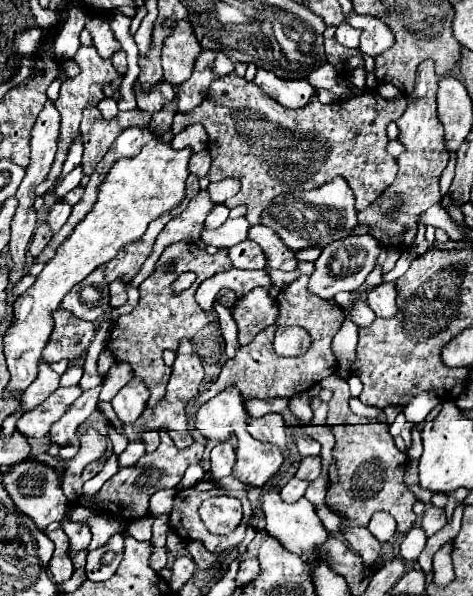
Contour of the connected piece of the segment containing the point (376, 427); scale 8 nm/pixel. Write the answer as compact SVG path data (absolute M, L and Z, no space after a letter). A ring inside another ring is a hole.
M332 374L324 378L320 386L332 390L332 398L328 402L326 426L336 438L336 446L332 450L332 464L330 464L330 486L326 494L328 506L346 516L348 530L356 526L366 528L372 514L382 510L396 518L398 522L396 532L406 534L410 528L416 526L416 514L412 512L416 496L408 490L408 486L402 480L408 464L408 456L396 448L394 438L388 432L388 424L358 420L358 416L352 414L348 406L350 400L348 382L340 374Z

